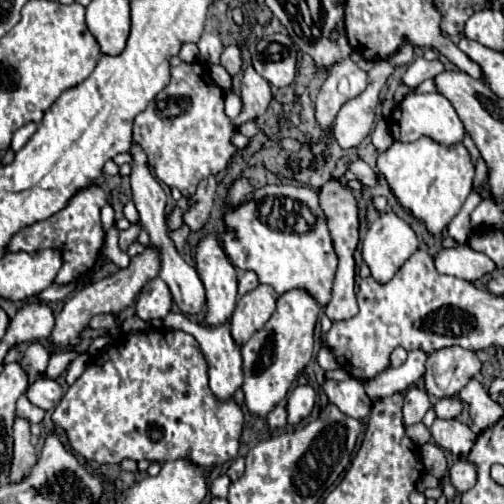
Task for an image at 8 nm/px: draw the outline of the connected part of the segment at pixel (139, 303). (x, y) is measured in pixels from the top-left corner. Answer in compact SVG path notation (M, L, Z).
M156 276L152 278L138 294L136 300L136 314L144 322L154 318L164 318L172 308L172 294L168 286Z

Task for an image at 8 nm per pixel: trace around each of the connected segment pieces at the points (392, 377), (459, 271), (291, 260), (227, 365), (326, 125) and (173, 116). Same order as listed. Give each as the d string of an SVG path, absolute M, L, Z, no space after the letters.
M422 350L408 352L408 358L406 358L406 362L402 366L386 368L374 380L364 382L366 394L372 400L378 400L378 398L386 398L386 396L390 396L394 392L406 392L412 384L416 384L424 376L426 358L428 356Z
M468 246L442 250L434 258L434 264L440 274L452 274L462 280L478 280L480 276L496 270L494 262L486 254L480 254Z
M270 184L258 188L250 202L226 214L224 250L234 266L254 270L258 280L272 286L278 294L294 288L308 290L320 306L326 306L332 298L338 256L316 196L310 186Z
M170 312L164 318L164 326L172 328L172 330L184 330L184 332L192 334L198 340L200 350L202 350L202 354L206 358L206 364L208 364L210 390L212 390L214 398L218 398L220 402L230 400L234 396L234 392L242 386L242 356L240 356L240 348L236 346L234 338L230 336L230 326L222 324L218 328L204 328L200 324L190 322L184 314L178 314L178 312Z
M352 58L334 64L316 98L316 120L324 130L332 128L336 112L344 102L358 96L368 84L366 72L360 70Z
M182 62L172 68L172 80L166 90L158 92L148 108L134 118L132 138L146 152L154 176L190 196L200 180L228 166L236 154L236 146L230 142L234 132L232 120L224 114L224 92L212 82L208 68L198 62Z

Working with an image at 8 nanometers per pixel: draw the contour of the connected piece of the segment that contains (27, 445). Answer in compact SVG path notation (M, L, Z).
M26 418L14 420L12 436L14 436L14 458L12 458L12 470L10 470L10 482L22 482L26 474L36 466L38 456L31 443L31 424Z

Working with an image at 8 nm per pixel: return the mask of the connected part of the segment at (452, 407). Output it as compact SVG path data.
M452 396L452 398L442 398L434 404L434 414L436 418L444 418L444 420L450 420L450 418L456 418L458 414L462 412L462 402L460 398Z

